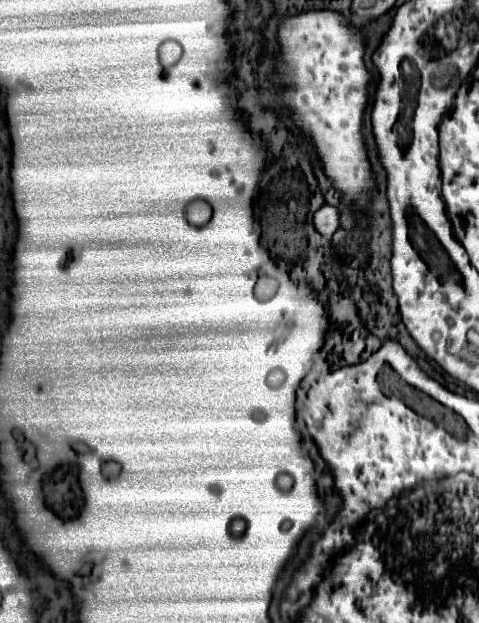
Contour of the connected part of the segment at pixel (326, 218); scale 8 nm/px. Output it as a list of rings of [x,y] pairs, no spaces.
[[[324,205],[320,207],[316,213],[314,213],[314,225],[316,225],[316,231],[324,237],[332,237],[332,233],[338,229],[338,209],[336,207],[330,207],[330,205]]]

